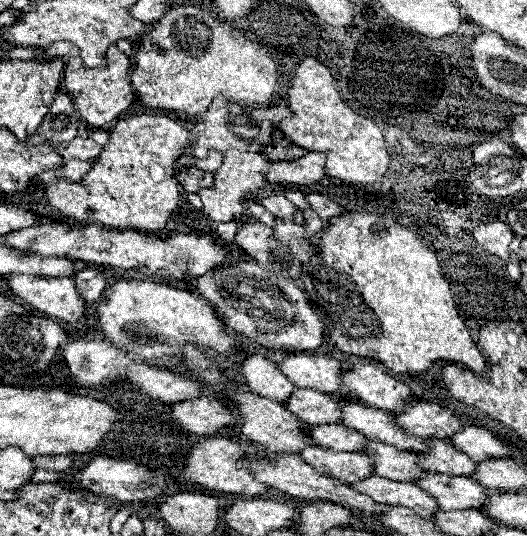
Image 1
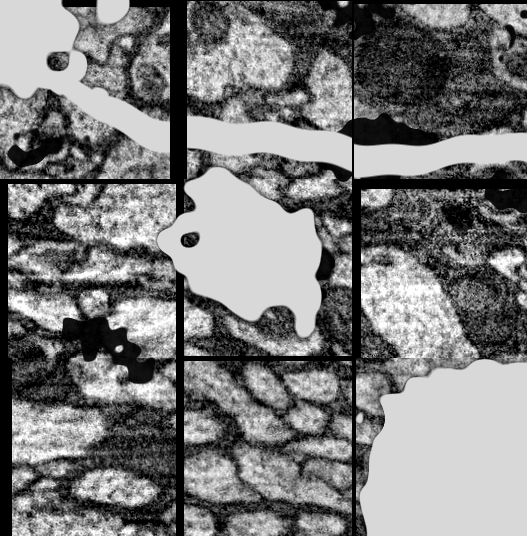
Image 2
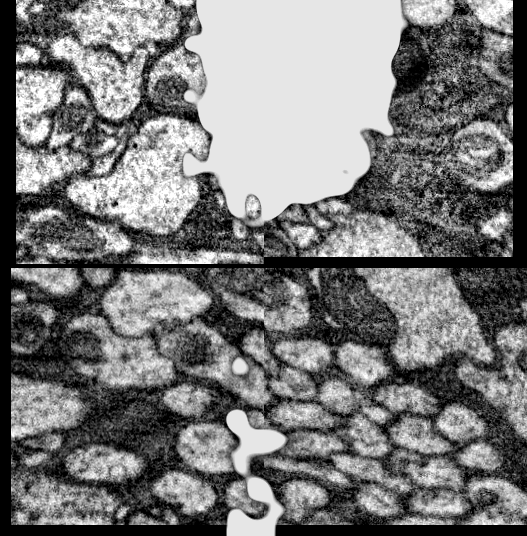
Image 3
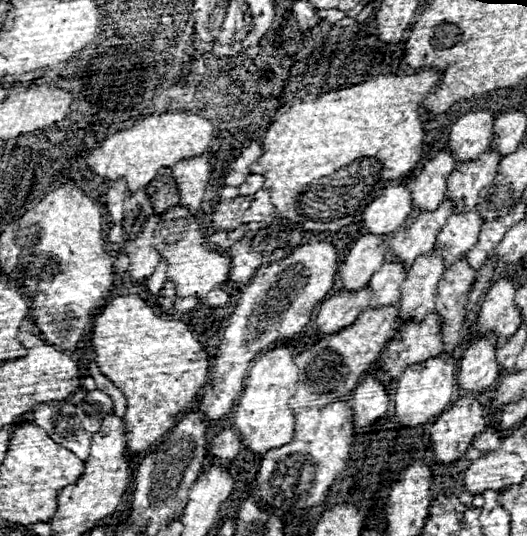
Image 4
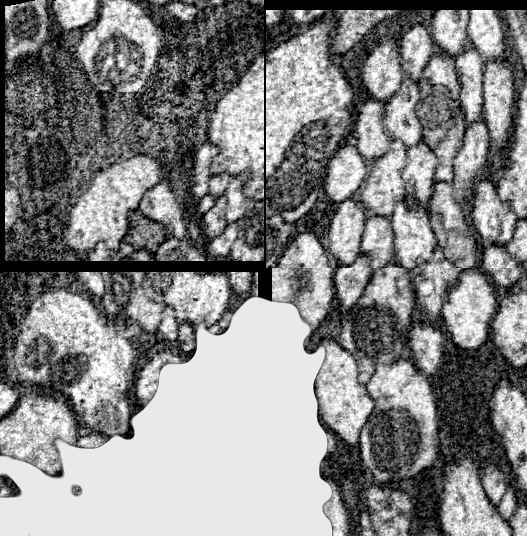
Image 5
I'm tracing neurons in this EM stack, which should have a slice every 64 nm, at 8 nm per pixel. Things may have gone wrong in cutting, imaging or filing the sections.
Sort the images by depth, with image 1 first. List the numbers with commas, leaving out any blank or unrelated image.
1, 2, 3, 4, 5

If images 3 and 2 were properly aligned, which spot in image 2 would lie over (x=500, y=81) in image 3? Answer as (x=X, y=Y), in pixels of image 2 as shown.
(x=519, y=84)

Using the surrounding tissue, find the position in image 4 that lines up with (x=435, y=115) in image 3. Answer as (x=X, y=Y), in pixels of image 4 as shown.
(x=182, y=50)

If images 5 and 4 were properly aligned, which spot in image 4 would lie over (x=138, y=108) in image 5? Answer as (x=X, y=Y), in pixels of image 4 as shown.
(x=221, y=72)

